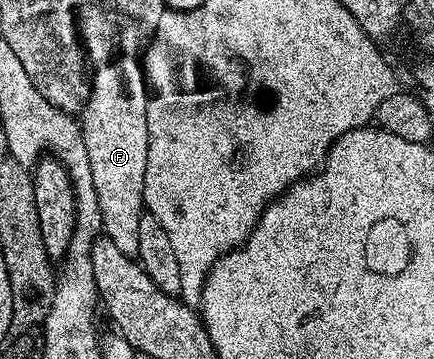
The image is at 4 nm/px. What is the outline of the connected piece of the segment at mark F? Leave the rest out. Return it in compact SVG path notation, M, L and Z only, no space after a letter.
M116 57L102 67L96 67L91 77L91 92L87 98L87 104L81 112L81 126L85 137L85 149L89 152L89 166L93 172L93 186L97 188L97 205L101 205L101 221L103 222L102 234L110 237L113 245L121 249L123 255L132 257L139 254L139 230L141 229L141 217L145 214L143 206L143 190L145 189L145 161L149 157L149 125L147 124L147 96L149 88L145 78L145 72L140 60L135 57Z

